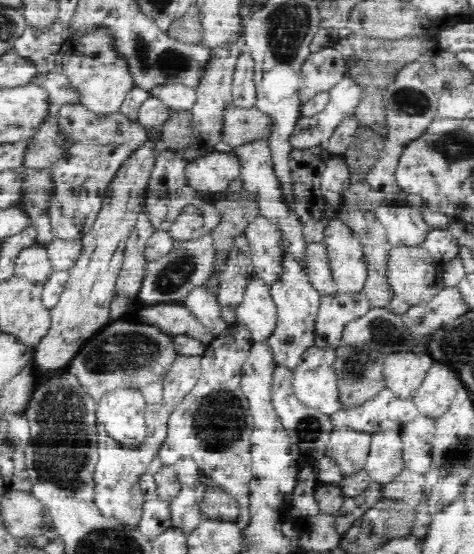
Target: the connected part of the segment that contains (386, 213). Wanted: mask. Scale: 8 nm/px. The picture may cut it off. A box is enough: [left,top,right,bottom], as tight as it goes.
[375,203,428,247]

